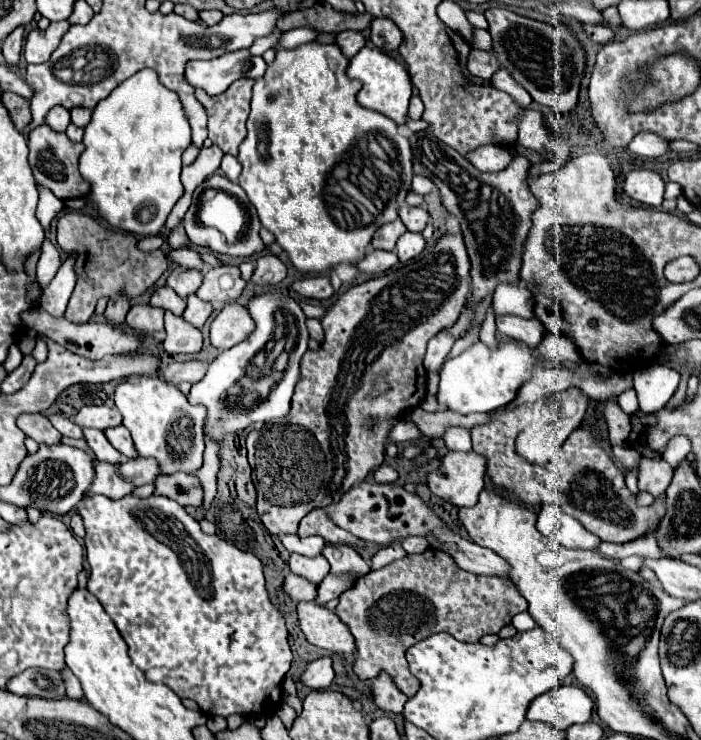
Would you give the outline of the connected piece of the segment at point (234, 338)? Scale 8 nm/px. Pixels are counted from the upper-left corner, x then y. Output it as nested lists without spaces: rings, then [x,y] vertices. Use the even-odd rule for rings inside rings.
[[[231,303],[225,305],[211,323],[211,345],[219,351],[237,345],[255,331],[255,321],[251,319],[245,305]]]

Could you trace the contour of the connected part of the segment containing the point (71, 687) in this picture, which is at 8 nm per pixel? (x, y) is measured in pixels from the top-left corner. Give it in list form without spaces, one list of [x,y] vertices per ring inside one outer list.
[[[63,667],[59,673],[61,673],[63,681],[65,681],[67,695],[73,697],[73,699],[81,699],[81,697],[83,697],[83,691],[81,691],[81,687],[79,687],[79,679],[75,679],[75,675],[71,673],[71,669],[69,669],[69,667]]]

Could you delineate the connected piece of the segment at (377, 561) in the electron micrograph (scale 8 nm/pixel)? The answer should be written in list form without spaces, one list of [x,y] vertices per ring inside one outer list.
[[[399,543],[385,545],[385,547],[381,547],[381,549],[373,555],[371,567],[373,567],[373,569],[381,569],[381,567],[385,567],[385,565],[397,561],[397,559],[403,559],[405,555],[407,555],[407,553],[405,553],[405,549],[403,549]]]

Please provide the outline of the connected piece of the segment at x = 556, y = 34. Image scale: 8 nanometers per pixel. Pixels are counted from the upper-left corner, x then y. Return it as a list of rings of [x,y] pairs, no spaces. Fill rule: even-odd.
[[[493,7],[485,11],[485,19],[489,23],[489,33],[493,37],[491,51],[471,51],[467,69],[473,77],[491,79],[495,71],[507,69],[511,77],[527,89],[527,93],[533,97],[533,101],[547,105],[559,113],[567,113],[575,109],[579,103],[579,85],[581,77],[585,73],[585,49],[581,49],[581,43],[571,27],[559,27],[559,31],[551,23],[535,21],[523,15],[517,15],[509,9]],[[553,41],[555,41],[555,57],[553,57]],[[537,49],[537,57],[535,57]]]

